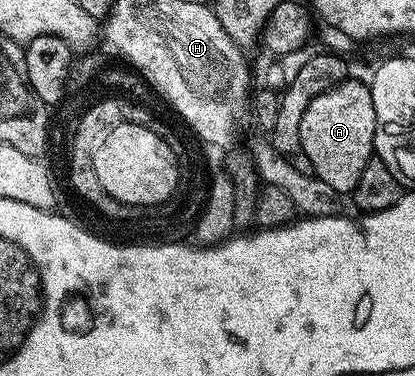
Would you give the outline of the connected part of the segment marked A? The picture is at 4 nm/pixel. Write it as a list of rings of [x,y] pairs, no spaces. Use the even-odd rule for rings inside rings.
[[[346,79],[323,91],[307,107],[301,124],[301,152],[304,160],[309,160],[308,168],[313,176],[343,195],[352,194],[363,167],[367,167],[375,153],[375,103],[368,84],[353,80]]]

